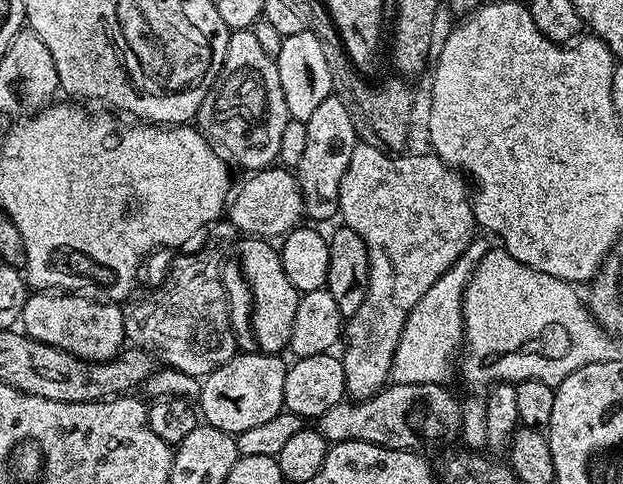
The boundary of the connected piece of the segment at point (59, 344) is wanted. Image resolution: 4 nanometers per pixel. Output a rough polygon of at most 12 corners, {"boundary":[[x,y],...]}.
{"boundary":[[31,293],[29,337],[91,363],[125,347],[123,313],[83,293]]}

